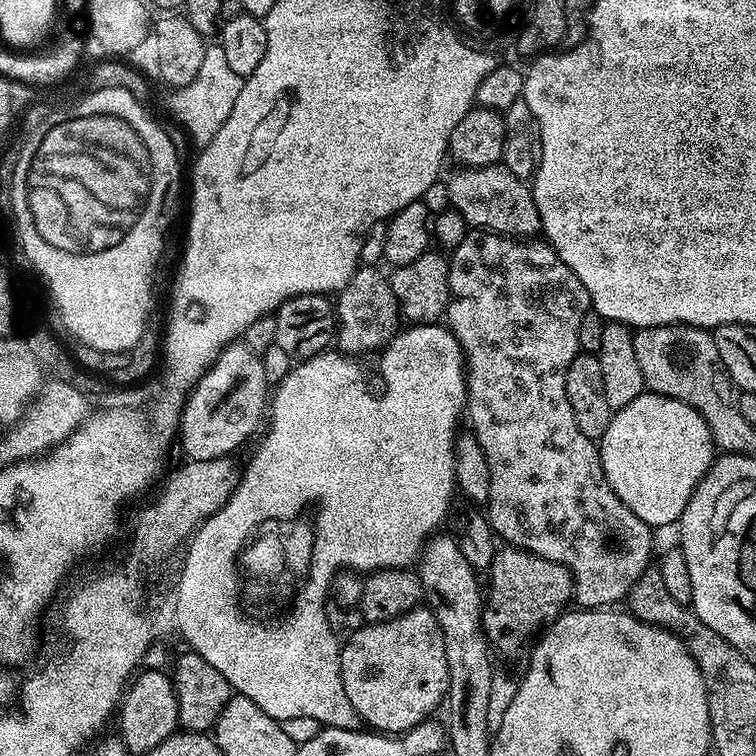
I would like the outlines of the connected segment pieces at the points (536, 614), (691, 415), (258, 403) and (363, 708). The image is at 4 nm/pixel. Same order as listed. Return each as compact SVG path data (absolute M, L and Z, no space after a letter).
M504 546L486 569L483 598L484 612L480 617L489 645L499 659L501 656L517 670L523 670L532 657L534 641L573 603L572 569L527 552L525 548Z
M647 390L638 398L634 398L634 402L630 402L630 406L617 408L613 411L610 426L606 426L606 434L600 437L598 447L602 470L614 490L614 494L618 494L618 498L622 498L622 502L626 502L626 506L630 506L630 510L634 510L634 514L638 514L638 518L642 518L642 522L646 522L648 527L653 530L664 528L667 524L675 525L679 521L680 515L684 513L686 506L690 502L690 498L702 482L702 478L712 469L712 462L718 455L718 449L713 441L710 426L706 426L702 414L698 414L698 410L694 410L694 406L686 406L686 402L675 400L669 396L660 396L657 392Z
M233 342L228 345L227 348L224 348L219 354L216 361L210 365L206 371L200 373L199 380L195 384L191 385L190 391L192 392L188 396L188 401L185 402L183 410L180 410L178 416L178 441L182 446L183 452L186 454L185 457L188 460L194 461L212 461L214 458L231 455L235 453L235 449L240 447L252 434L255 430L259 420L261 423L263 414L266 410L266 405L270 400L270 385L266 374L262 368L262 362L260 361L261 353L255 352L247 348L242 342Z
M417 606L386 622L365 623L363 627L349 640L345 639L340 650L340 677L346 698L350 698L350 706L354 706L369 729L381 734L408 732L415 724L429 719L435 713L432 711L445 703L448 695L448 667L442 630L432 609L427 606Z

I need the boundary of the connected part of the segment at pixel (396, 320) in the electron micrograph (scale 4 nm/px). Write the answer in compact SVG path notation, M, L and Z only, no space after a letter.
M357 267L356 272L346 282L346 286L340 289L334 300L335 319L338 321L338 344L339 351L345 354L360 354L356 352L372 352L383 349L384 345L396 335L402 324L400 304L394 298L391 279L384 276L376 268Z

